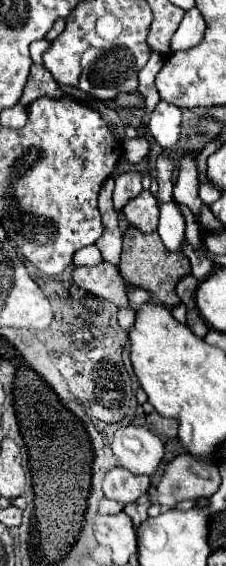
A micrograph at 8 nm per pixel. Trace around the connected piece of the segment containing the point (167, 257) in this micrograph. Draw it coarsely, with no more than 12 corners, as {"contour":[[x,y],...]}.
{"contour":[[157,233],[123,235],[119,271],[161,305],[181,303],[175,287],[191,273],[183,253]]}

